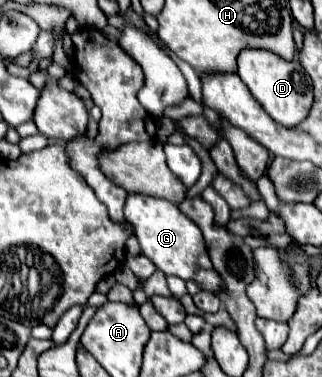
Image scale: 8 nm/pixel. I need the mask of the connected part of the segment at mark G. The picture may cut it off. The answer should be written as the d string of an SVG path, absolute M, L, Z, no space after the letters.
M131 192L127 194L125 200L125 220L133 226L143 256L147 256L161 272L165 272L167 276L169 274L179 276L183 280L193 278L201 284L201 288L209 292L221 290L221 278L211 266L207 246L199 226L193 220L189 220L185 214L181 214L175 202Z

